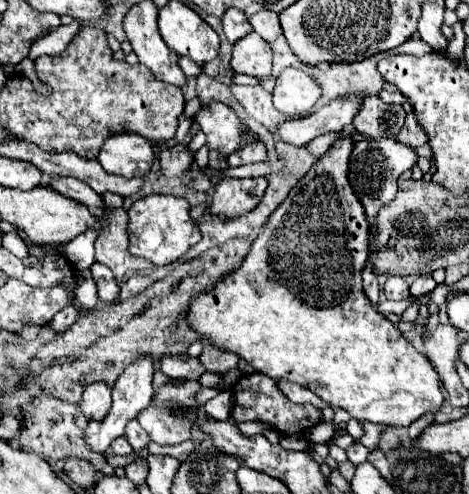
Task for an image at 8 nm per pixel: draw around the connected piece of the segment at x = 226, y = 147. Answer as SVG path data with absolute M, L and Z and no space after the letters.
M208 102L194 114L200 130L206 134L206 144L210 150L220 152L222 156L230 156L250 142L260 140L236 114L230 106L222 102Z

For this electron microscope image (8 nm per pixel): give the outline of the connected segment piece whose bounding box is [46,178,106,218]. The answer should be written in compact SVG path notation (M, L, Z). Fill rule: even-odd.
M46 178L46 182L48 182L48 186L50 186L52 190L56 190L56 192L60 192L60 194L64 194L64 196L76 200L76 202L86 204L96 218L100 218L100 214L106 210L102 196L96 194L88 184L82 184L82 180L74 180L74 178L48 180L48 178Z

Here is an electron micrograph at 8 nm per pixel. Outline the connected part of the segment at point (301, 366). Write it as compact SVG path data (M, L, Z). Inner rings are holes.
M352 136L338 138L330 146L262 226L242 266L194 300L188 320L212 344L238 354L272 380L284 378L306 386L328 406L342 408L360 422L410 426L424 414L436 414L440 410L444 402L440 392L442 382L430 360L362 292L360 274L368 260L368 220L348 180L352 148Z

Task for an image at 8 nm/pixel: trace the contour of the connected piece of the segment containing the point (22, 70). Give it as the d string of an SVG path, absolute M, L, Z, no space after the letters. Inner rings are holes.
M24 58L24 60L16 66L16 72L18 72L18 74L26 74L26 78L30 78L32 82L38 80L36 70L34 70L34 60L32 60L32 58Z

